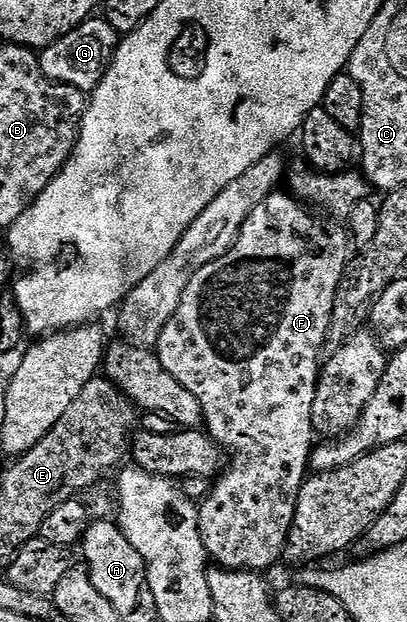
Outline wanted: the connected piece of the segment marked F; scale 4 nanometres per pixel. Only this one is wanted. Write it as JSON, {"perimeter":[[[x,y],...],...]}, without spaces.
{"perimeter":[[[276,191],[265,199],[265,203],[260,203],[253,210],[253,215],[245,219],[235,245],[219,259],[213,259],[213,263],[201,267],[201,271],[197,271],[197,275],[189,279],[189,287],[185,287],[185,295],[181,295],[181,307],[177,307],[173,319],[165,323],[165,331],[161,331],[161,339],[157,346],[161,367],[165,367],[165,371],[169,371],[169,375],[173,375],[173,379],[177,379],[177,383],[181,383],[185,391],[189,391],[189,395],[196,397],[197,403],[201,405],[206,432],[230,460],[231,457],[235,460],[235,466],[228,473],[220,472],[214,478],[207,496],[199,505],[199,530],[203,536],[203,546],[207,549],[208,558],[216,566],[240,573],[262,574],[263,569],[273,568],[278,563],[279,557],[281,561],[284,556],[293,515],[297,511],[299,492],[309,476],[311,451],[317,441],[317,434],[313,427],[313,399],[321,368],[319,352],[322,354],[327,344],[327,332],[331,329],[333,315],[333,299],[339,290],[345,268],[344,262],[342,260],[339,262],[339,253],[335,250],[326,227],[311,214],[314,212],[304,202],[284,193]]]}

